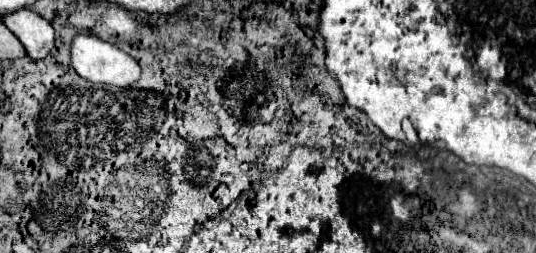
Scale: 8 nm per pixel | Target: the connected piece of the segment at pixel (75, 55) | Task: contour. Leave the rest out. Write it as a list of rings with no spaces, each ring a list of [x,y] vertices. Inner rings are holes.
[[[81,34],[75,36],[71,42],[71,66],[75,68],[75,72],[93,82],[93,84],[101,84],[107,88],[127,88],[129,84],[137,82],[137,76],[141,76],[141,66],[137,64],[135,58],[131,58],[127,52],[119,50],[113,44],[107,44],[103,40],[99,40],[97,36],[89,36],[89,34]]]

